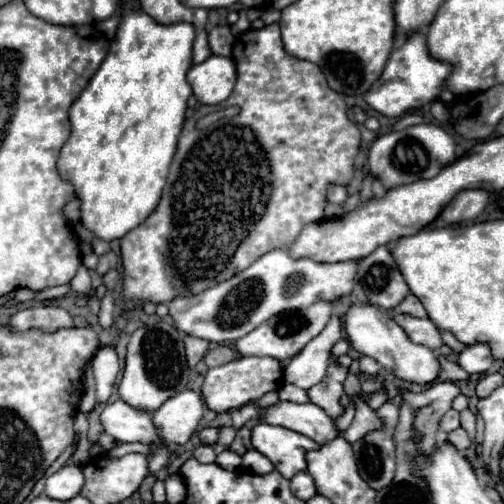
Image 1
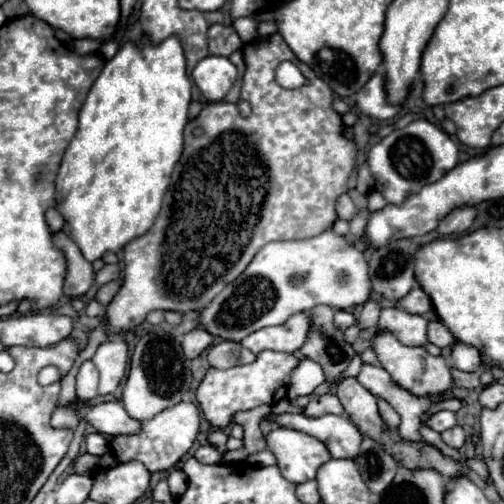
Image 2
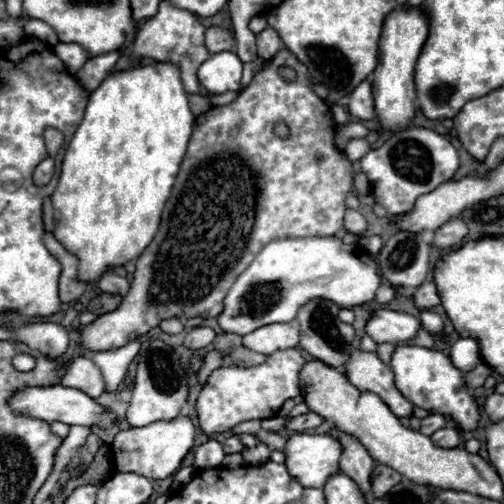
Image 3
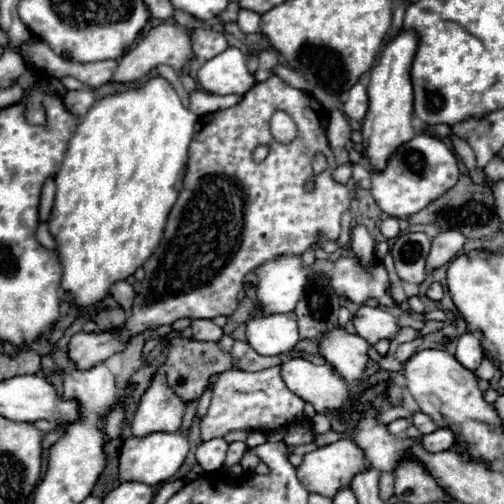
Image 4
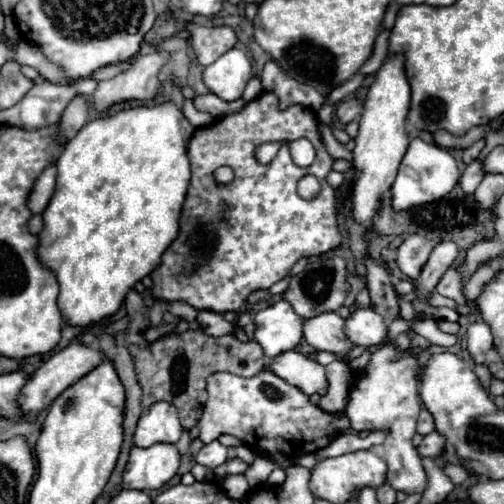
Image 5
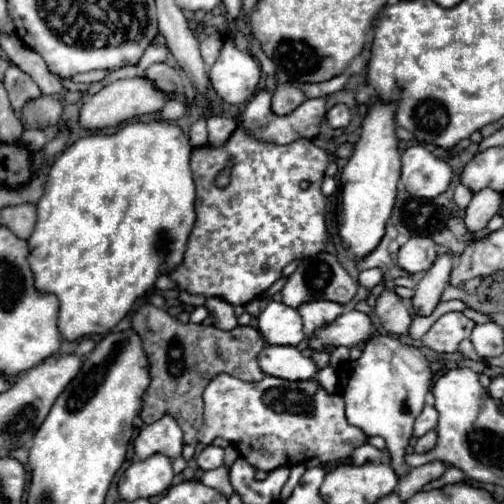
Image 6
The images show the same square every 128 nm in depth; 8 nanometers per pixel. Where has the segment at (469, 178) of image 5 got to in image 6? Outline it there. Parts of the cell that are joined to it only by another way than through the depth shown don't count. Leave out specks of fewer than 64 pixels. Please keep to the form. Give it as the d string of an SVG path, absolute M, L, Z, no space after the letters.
M458 184L456 190L454 190L454 202L456 202L456 206L458 208L466 208L470 204L470 200L472 200L472 192L468 188L464 188L462 184Z

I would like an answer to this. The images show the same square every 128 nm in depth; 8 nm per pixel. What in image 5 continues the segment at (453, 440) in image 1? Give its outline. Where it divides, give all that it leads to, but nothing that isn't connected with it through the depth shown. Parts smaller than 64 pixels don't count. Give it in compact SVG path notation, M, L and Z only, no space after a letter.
M430 432L430 434L426 434L426 436L424 436L422 444L418 446L418 454L420 454L420 456L436 458L436 456L440 456L440 454L442 454L444 444L446 444L444 436L440 436L438 432Z

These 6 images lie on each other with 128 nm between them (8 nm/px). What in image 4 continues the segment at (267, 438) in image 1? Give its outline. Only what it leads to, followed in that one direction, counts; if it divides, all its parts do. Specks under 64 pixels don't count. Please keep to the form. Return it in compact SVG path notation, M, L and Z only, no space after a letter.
M338 440L334 444L322 446L310 454L306 454L304 462L298 466L298 476L300 476L300 482L304 484L304 488L308 492L316 492L316 494L334 498L336 492L350 486L350 482L356 474L360 474L368 468L370 466L366 462L366 454L354 440Z

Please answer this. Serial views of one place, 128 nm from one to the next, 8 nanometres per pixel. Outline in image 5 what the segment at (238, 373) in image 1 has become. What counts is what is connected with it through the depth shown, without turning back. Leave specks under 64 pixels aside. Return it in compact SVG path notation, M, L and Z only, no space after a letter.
M262 370L252 378L242 378L230 372L214 372L206 382L208 402L200 418L198 436L204 444L222 434L230 434L258 454L282 452L294 460L302 454L314 454L316 450L326 448L338 434L350 428L344 412L324 412L320 406L310 402L308 394L290 386L270 370Z

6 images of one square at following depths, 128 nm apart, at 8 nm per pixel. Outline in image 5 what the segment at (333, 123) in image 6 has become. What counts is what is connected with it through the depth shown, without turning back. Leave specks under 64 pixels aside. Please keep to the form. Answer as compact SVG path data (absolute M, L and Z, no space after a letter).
M356 100L340 102L340 104L336 106L336 118L338 118L338 122L342 122L342 124L348 124L348 122L356 120L356 116L360 116L360 112L362 112L362 104L356 102Z

